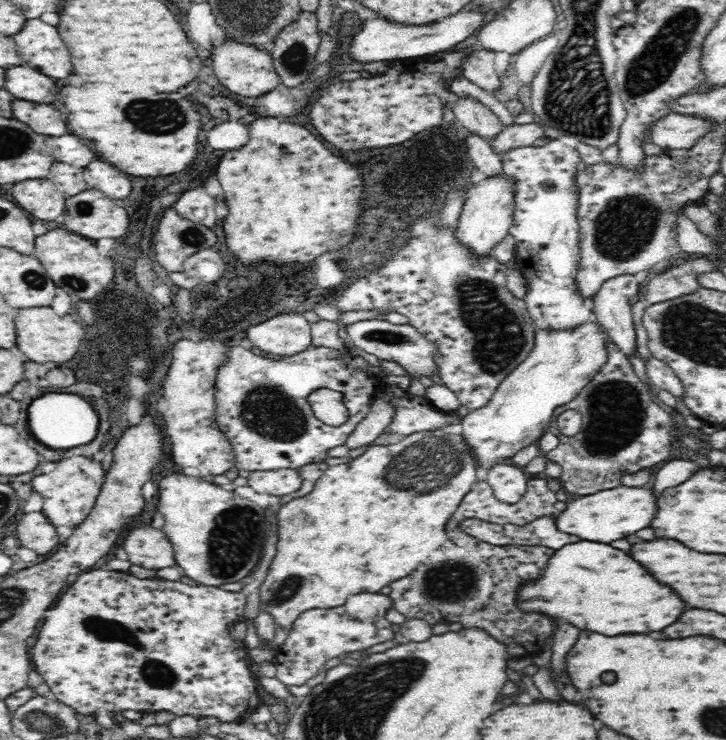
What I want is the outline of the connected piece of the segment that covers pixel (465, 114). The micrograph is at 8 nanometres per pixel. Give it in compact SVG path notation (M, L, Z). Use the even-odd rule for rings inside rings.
M454 94L451 99L451 110L455 118L462 122L466 131L476 132L488 140L502 130L503 124L500 117L474 96L460 97Z

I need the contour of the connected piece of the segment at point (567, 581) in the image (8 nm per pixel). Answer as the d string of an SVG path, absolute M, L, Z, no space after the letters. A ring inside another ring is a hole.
M586 540L576 544L565 544L564 548L554 551L547 562L547 568L548 570L544 570L535 579L524 579L515 590L515 605L520 612L566 620L580 630L590 630L604 636L622 636L622 634L646 634L662 630L670 626L678 618L678 614L686 608L670 588L656 584L644 572L642 566L638 566L624 552L608 544L590 544Z

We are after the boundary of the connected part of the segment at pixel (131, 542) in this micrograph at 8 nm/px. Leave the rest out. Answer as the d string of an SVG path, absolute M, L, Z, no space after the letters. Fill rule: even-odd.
M150 526L131 530L122 544L122 548L128 554L127 560L148 570L162 570L176 566L174 550L162 532Z

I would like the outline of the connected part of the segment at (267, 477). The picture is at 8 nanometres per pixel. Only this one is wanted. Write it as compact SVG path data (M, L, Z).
M292 469L250 471L246 481L258 494L271 494L278 497L296 492L301 482L298 472Z

